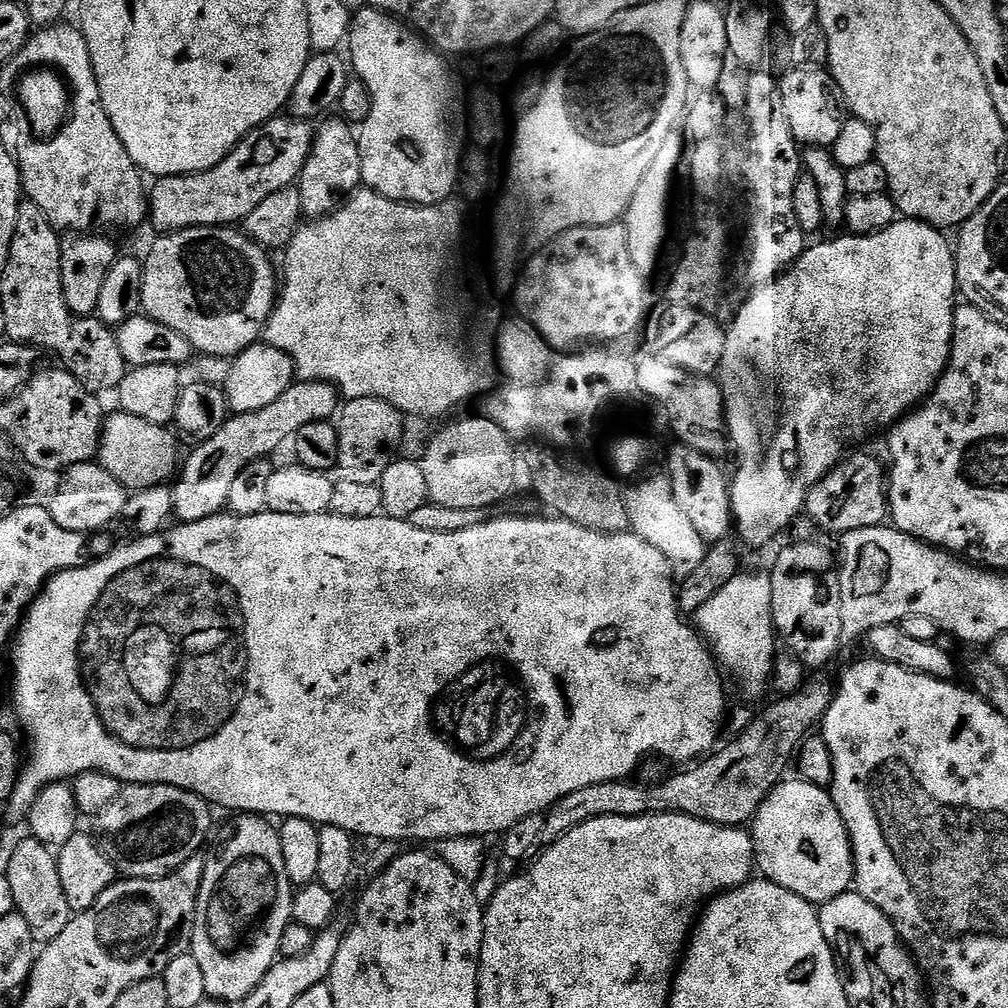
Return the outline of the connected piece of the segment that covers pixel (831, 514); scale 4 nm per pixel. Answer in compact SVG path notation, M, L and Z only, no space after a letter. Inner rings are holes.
M859 452L849 455L839 468L832 471L821 484L817 484L812 489L812 494L808 497L807 519L813 525L821 524L826 531L833 532L833 537L836 538L850 531L883 525L890 516L885 465L883 468L874 457Z

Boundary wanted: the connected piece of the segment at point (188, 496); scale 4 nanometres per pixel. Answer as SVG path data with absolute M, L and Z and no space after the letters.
M300 380L291 384L282 398L270 402L270 406L262 406L262 410L257 412L242 412L227 419L206 443L188 452L185 464L183 461L172 488L173 517L179 523L189 524L221 515L228 507L234 481L250 462L271 457L271 452L279 444L287 440L289 443L304 426L331 421L341 404L342 397L332 384L324 380Z

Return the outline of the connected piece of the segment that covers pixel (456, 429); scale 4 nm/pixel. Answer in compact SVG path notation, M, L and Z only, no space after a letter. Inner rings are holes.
M484 414L446 425L422 455L429 501L454 510L491 509L491 504L506 499L516 484L516 448L502 428Z

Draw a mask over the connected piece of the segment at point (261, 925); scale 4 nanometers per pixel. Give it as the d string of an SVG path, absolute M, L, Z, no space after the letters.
M240 814L235 817L232 837L216 848L216 853L204 861L204 873L196 903L196 917L192 919L190 954L202 970L206 982L206 997L225 1005L239 1005L266 978L280 956L282 934L286 926L293 923L292 898L294 885L286 874L286 862L282 862L282 842L279 831L271 828L263 816Z

